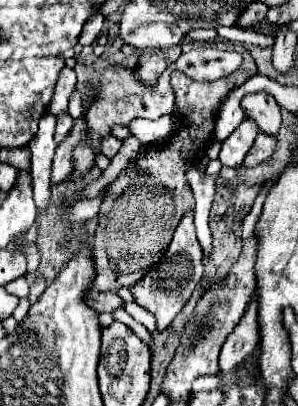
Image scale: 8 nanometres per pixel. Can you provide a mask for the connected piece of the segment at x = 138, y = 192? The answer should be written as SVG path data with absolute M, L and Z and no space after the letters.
M243 52L243 66L229 78L211 84L191 80L181 72L173 72L171 85L175 92L175 106L179 128L161 144L151 144L145 152L139 152L137 162L129 164L113 184L105 186L101 210L97 214L99 224L93 236L93 262L95 280L93 288L99 292L131 286L145 276L145 270L161 260L173 232L187 212L193 212L195 200L191 186L185 178L185 170L197 166L207 148L213 144L213 130L217 110L227 94L241 86L257 72L257 66L249 52Z

